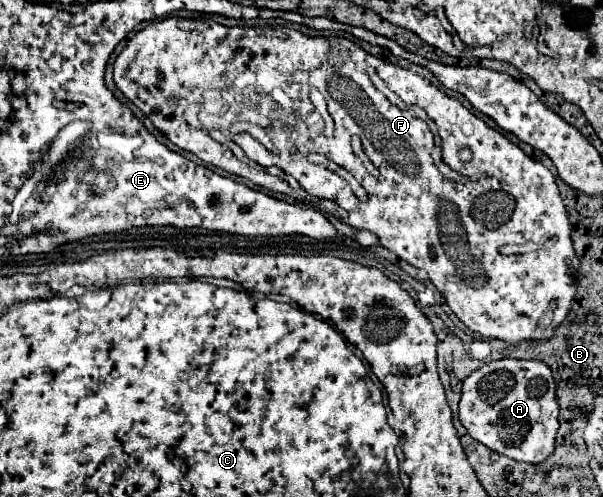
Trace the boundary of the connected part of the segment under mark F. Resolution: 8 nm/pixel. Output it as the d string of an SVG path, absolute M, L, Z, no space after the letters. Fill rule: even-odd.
M168 17L151 22L146 28L138 31L138 33L128 41L128 45L124 47L124 51L122 51L122 53L116 57L116 61L114 61L114 81L116 81L116 87L118 87L118 89L154 123L154 127L158 127L174 145L178 145L180 149L186 149L186 151L194 153L196 157L200 157L202 161L206 161L206 163L210 163L210 165L216 163L220 169L224 169L224 171L228 171L228 173L232 173L232 175L244 177L244 179L252 181L254 185L260 185L260 187L266 187L266 189L270 189L270 191L284 193L284 195L292 195L292 193L294 193L294 191L292 191L293 188L298 193L298 198L301 202L307 204L317 202L316 198L308 195L302 189L297 180L296 187L290 187L284 179L272 177L272 175L268 175L266 171L256 171L256 169L244 165L242 161L238 161L238 159L234 157L234 153L232 153L226 145L222 145L222 143L218 143L218 141L214 141L214 139L210 137L207 133L209 129L216 129L222 132L222 127L224 127L224 129L227 129L227 135L234 141L234 138L231 137L238 133L230 133L230 127L232 127L234 123L238 123L238 121L250 121L250 123L260 125L262 129L266 129L266 135L268 135L270 141L272 141L272 149L268 149L268 151L272 151L272 153L276 153L276 155L282 155L282 157L286 157L288 161L298 161L306 158L311 163L314 163L314 165L324 165L327 169L330 169L332 173L340 175L340 177L350 185L352 193L358 197L358 201L362 203L362 207L360 207L358 211L348 213L348 211L342 209L336 201L322 199L330 202L330 209L327 207L319 208L318 210L321 212L331 211L331 214L335 215L343 223L349 224L357 229L368 229L368 231L372 231L374 235L378 235L382 247L390 249L392 253L396 253L400 259L408 261L410 265L414 265L414 267L418 267L418 269L424 269L424 271L428 273L430 281L436 285L436 289L444 295L448 307L456 313L456 317L458 317L464 325L468 325L472 331L480 333L484 339L496 337L496 339L504 339L504 341L510 343L510 345L516 345L516 343L522 341L522 339L549 339L550 335L554 334L554 327L560 325L560 323L564 321L564 317L568 315L570 305L572 305L572 299L574 299L574 295L576 295L577 291L580 261L573 248L571 239L572 226L570 225L568 215L566 215L566 209L564 209L564 203L562 203L562 197L560 197L560 193L558 193L558 187L556 187L556 181L554 181L552 173L550 173L542 163L540 163L540 171L538 171L538 163L532 163L532 159L530 159L518 145L514 145L512 141L508 141L508 139L506 139L502 133L498 133L496 129L488 127L480 117L472 115L458 99L452 99L452 97L444 95L436 85L432 85L430 81L422 79L420 75L412 73L410 69L402 69L400 65L394 65L394 63L388 63L388 61L384 61L384 59L372 57L372 55L366 53L362 47L358 47L354 41L350 41L350 39L346 39L346 37L338 37L338 35L332 35L332 37L310 37L310 35L302 35L300 31L294 31L294 29L282 27L282 25L276 25L276 27L270 27L270 25L258 25L258 27L224 27L224 25L218 25L218 23L203 21L201 19ZM252 49L256 49L256 57L254 57L254 59L250 59L250 51L252 51ZM274 91L280 91L280 93L282 93L278 101L274 99ZM240 99L246 99L246 107L242 107L242 105L238 107L238 121L236 121L236 115L224 115L224 103L228 103L228 107L236 107L236 103L240 103ZM198 113L208 113L208 115L212 115L212 127L202 125L202 121L198 119Z

